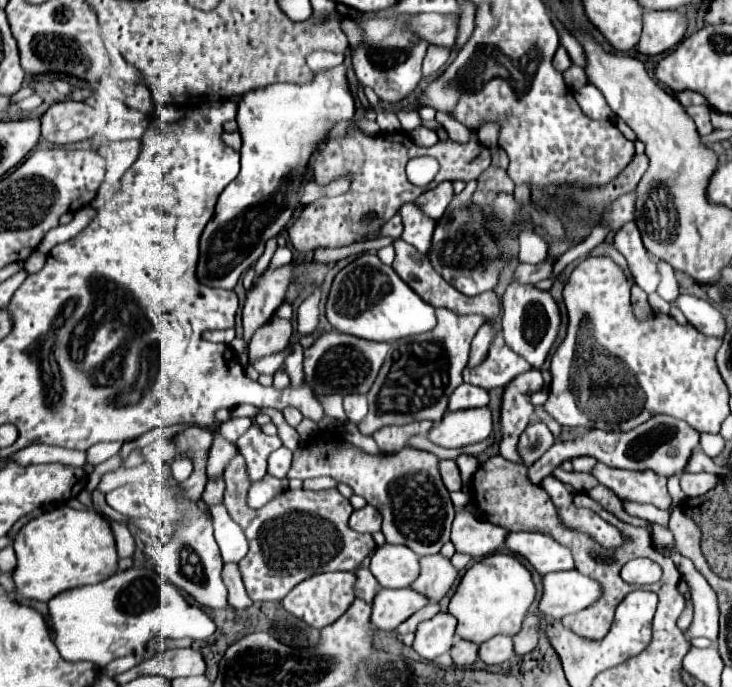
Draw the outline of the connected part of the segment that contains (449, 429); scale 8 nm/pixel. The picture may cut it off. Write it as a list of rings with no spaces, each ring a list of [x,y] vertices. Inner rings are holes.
[[[488,407],[444,413],[442,421],[428,431],[428,439],[440,447],[462,449],[484,441],[492,433],[492,415]]]

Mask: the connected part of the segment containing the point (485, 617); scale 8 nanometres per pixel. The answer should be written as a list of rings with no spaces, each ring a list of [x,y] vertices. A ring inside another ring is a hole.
[[[504,553],[486,555],[482,561],[474,563],[464,577],[460,579],[456,593],[450,599],[450,613],[458,619],[456,633],[462,639],[484,643],[494,635],[516,635],[522,627],[522,621],[528,613],[536,595],[530,571],[522,565],[520,559]]]

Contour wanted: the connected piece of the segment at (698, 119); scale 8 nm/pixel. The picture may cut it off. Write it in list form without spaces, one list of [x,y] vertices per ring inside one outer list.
[[[700,105],[700,107],[688,107],[686,113],[694,119],[696,127],[698,127],[698,133],[702,137],[706,137],[710,131],[712,131],[712,123],[710,123],[710,109],[706,105]]]

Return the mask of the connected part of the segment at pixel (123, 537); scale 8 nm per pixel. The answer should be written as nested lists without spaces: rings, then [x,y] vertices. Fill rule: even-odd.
[[[110,521],[110,525],[114,525],[114,533],[116,533],[116,547],[118,547],[118,557],[132,557],[134,555],[134,537],[130,535],[128,527],[124,523],[116,523]]]

